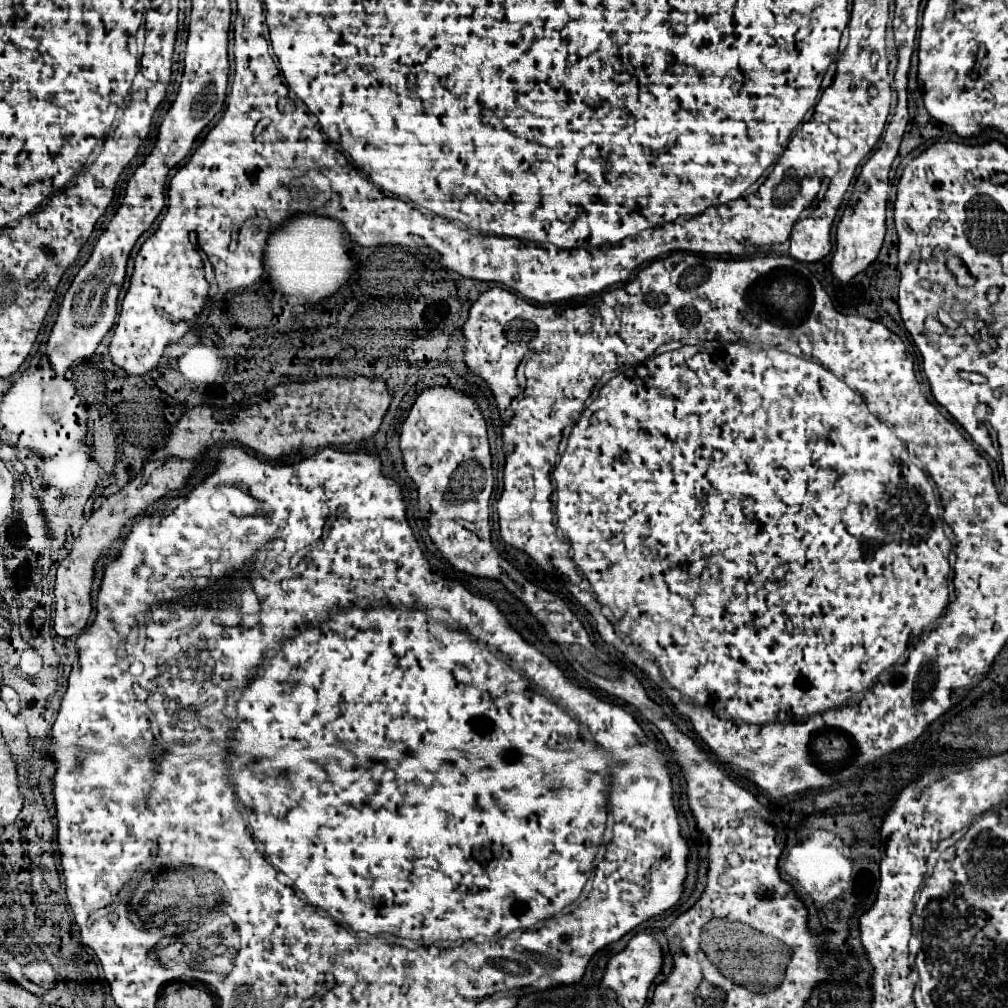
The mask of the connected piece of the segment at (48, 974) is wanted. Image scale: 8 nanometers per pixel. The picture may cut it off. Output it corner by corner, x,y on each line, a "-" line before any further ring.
33,960
33,962
25,964
25,966
23,966
23,974
25,974
27,980
31,980
33,984
43,986
43,988
47,988
47,990
53,988
53,984
55,984
55,980
57,980
51,964
45,962
45,960

